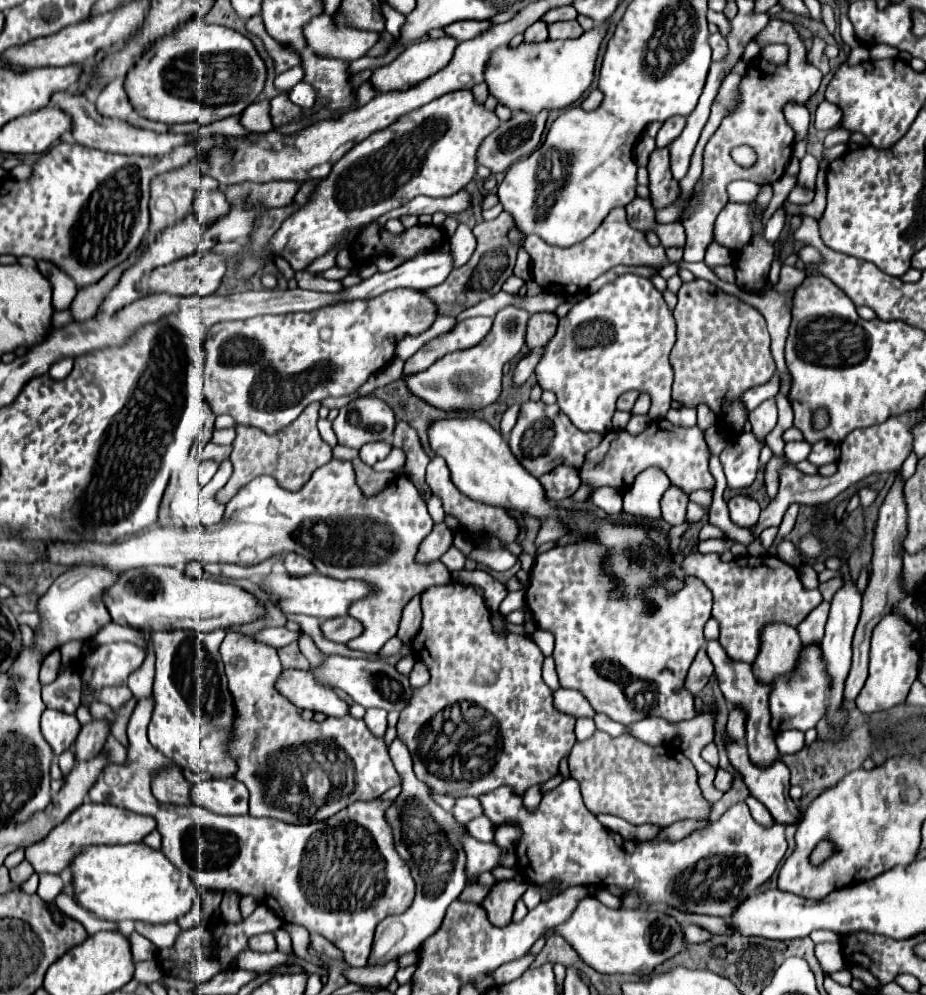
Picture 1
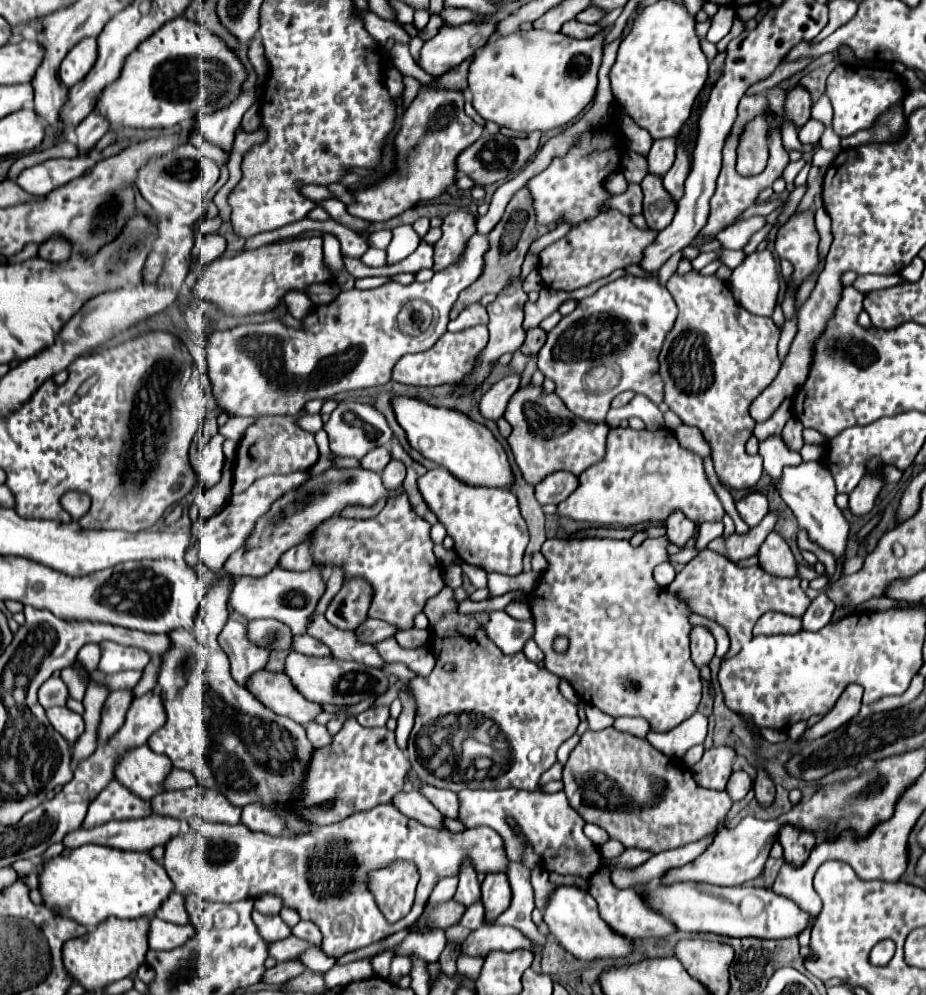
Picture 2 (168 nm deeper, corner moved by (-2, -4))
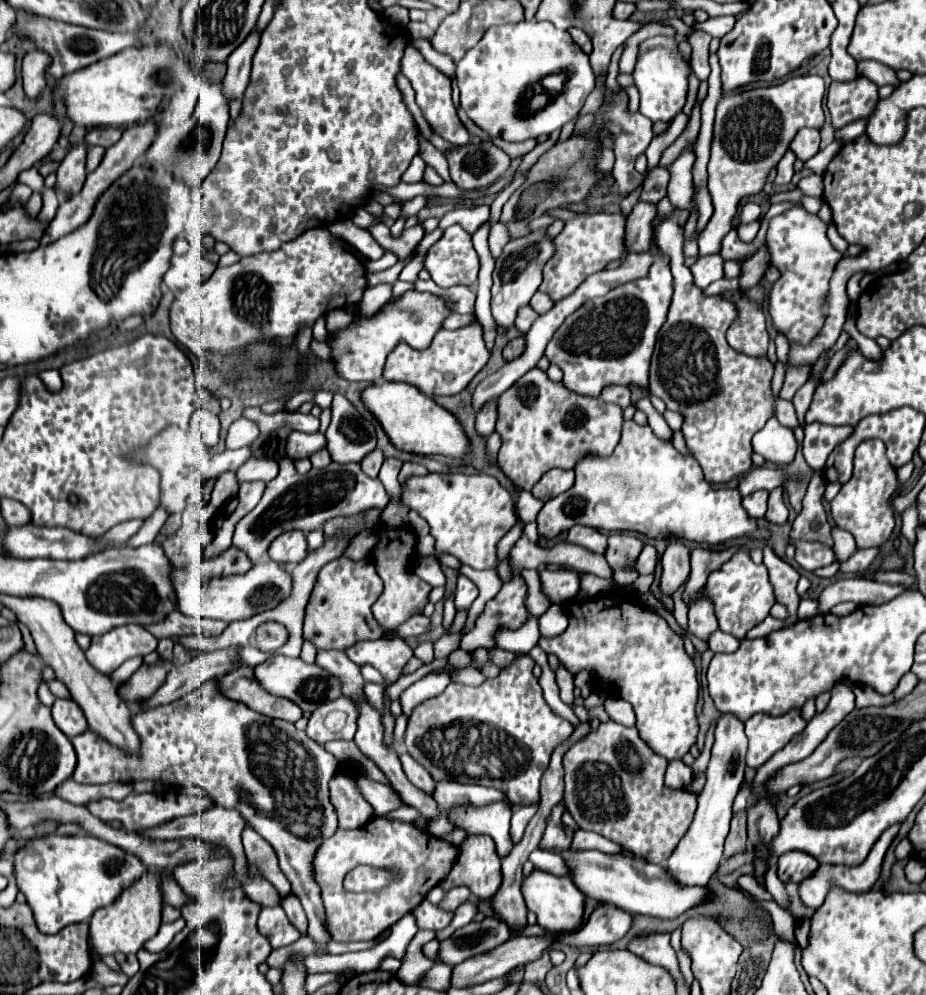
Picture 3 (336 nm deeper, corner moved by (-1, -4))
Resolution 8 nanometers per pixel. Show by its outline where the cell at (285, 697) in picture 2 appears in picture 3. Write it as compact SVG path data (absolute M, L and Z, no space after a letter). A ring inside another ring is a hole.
M242 666L226 676L222 676L216 684L224 696L230 700L236 700L240 704L246 704L254 712L260 712L262 716L280 718L286 722L296 722L300 718L300 708L286 698L268 694L252 676L252 668Z

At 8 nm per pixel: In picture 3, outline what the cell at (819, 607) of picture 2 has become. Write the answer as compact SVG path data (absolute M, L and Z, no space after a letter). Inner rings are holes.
M802 598L800 600L800 608L798 608L798 618L806 620L806 618L812 618L818 614L818 602L816 600L806 600Z

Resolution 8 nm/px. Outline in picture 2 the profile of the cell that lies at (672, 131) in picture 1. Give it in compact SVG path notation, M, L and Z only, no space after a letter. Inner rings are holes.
M677 138L655 140L649 154L647 154L649 172L663 176L671 168L671 164L675 160L675 150L677 150Z

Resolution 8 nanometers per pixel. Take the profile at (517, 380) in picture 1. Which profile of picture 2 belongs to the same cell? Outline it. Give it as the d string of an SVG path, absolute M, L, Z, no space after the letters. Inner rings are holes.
M509 374L503 380L499 380L483 398L479 404L479 410L485 418L499 420L511 400L511 396L519 390L521 386L521 376L519 374Z

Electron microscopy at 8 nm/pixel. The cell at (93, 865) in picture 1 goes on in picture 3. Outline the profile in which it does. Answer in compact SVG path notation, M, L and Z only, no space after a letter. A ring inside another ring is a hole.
M52 834L32 840L28 848L20 848L14 856L14 882L26 896L38 930L44 934L56 934L68 924L88 922L98 908L112 904L144 870L146 866L136 856L88 834Z

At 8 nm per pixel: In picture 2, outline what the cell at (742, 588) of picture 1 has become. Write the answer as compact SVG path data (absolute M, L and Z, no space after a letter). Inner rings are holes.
M705 548L697 558L685 564L685 568L667 588L671 592L683 594L695 614L721 624L729 632L731 648L725 658L735 656L753 638L753 626L765 612L775 610L801 618L811 604L811 598L799 586L799 578L777 578L767 574L761 566L739 568L719 552L709 548Z

